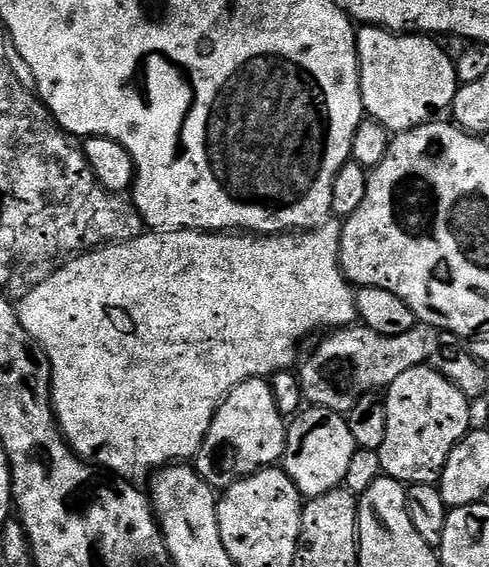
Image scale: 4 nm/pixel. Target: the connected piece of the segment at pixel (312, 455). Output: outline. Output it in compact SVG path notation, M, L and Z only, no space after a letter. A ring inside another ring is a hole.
M309 406L288 423L283 469L287 476L291 476L295 488L299 488L302 499L318 498L344 483L351 458L358 449L346 415L322 406Z

